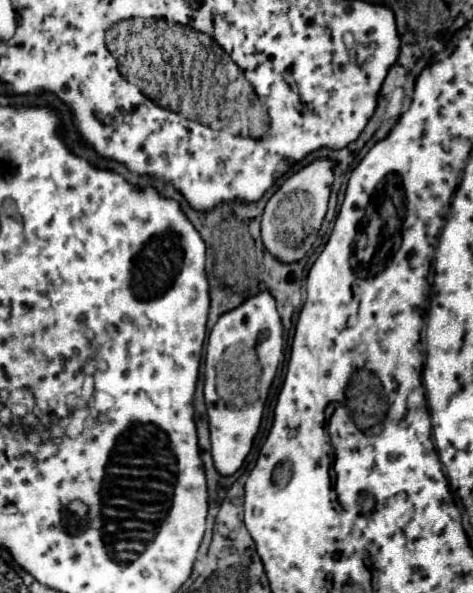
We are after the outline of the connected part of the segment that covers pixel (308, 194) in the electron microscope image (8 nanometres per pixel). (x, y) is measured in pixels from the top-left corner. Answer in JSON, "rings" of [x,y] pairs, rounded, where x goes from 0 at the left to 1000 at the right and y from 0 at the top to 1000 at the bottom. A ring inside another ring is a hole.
{"rings":[[[666,270],[662,277],[607,300],[603,310],[569,334],[552,371],[552,405],[590,442],[632,442],[670,405],[670,391],[687,368],[691,337],[700,327],[704,283],[704,270]]]}

